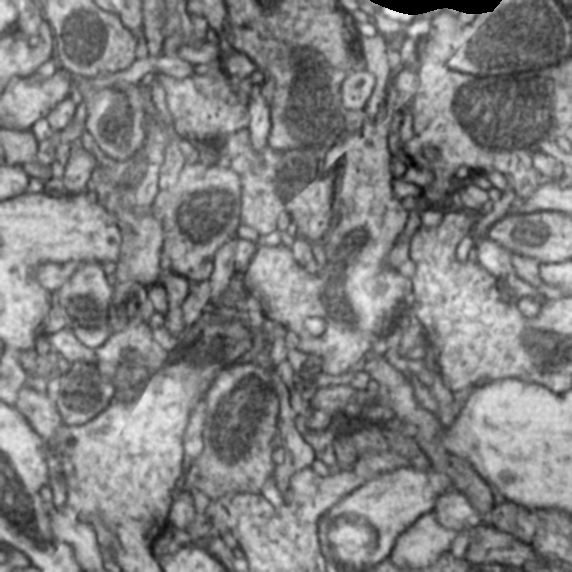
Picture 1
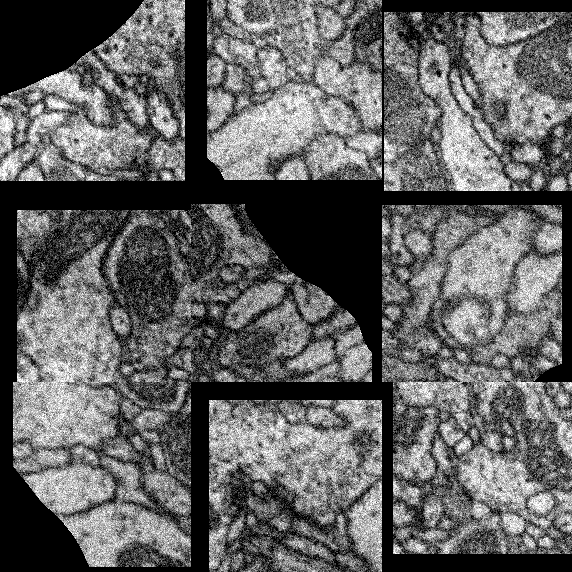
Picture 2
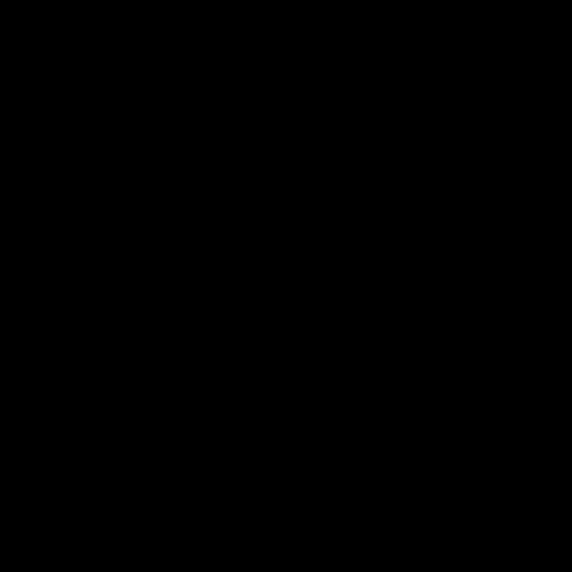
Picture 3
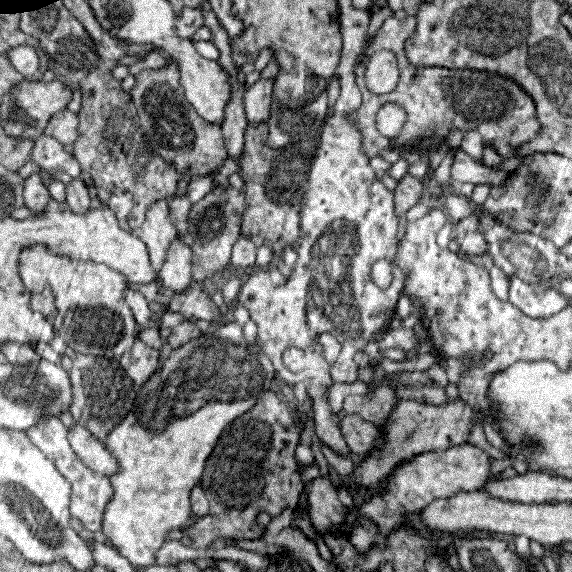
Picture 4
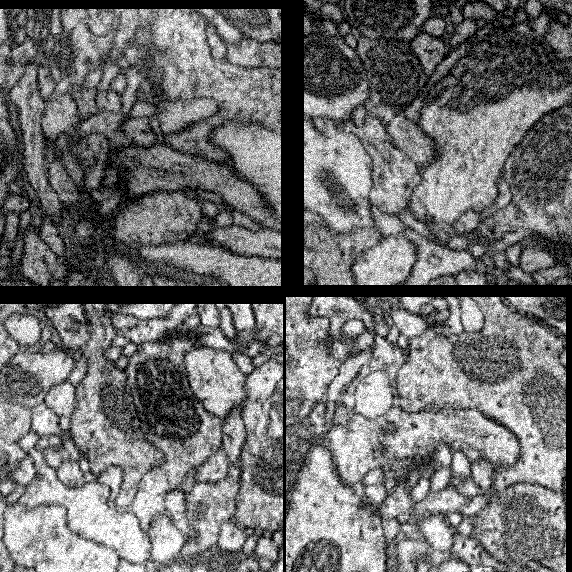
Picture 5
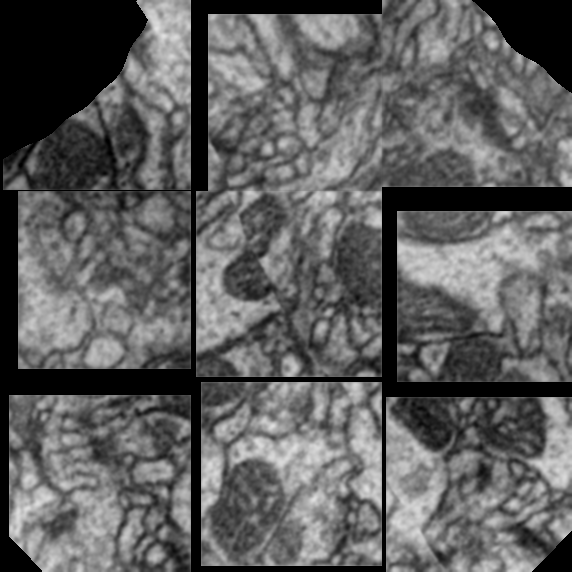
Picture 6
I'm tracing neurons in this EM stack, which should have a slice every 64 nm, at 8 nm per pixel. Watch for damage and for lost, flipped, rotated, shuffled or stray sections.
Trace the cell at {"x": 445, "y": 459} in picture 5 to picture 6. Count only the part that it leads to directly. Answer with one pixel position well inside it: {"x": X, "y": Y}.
{"x": 82, "y": 277}

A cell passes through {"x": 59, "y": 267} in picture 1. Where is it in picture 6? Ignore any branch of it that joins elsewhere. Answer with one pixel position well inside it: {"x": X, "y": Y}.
{"x": 465, "y": 462}

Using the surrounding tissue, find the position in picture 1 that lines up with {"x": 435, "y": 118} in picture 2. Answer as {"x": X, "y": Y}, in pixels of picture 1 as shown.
{"x": 335, "y": 130}

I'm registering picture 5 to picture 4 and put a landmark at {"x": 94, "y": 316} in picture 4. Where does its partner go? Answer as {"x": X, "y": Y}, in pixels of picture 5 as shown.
{"x": 386, "y": 2}

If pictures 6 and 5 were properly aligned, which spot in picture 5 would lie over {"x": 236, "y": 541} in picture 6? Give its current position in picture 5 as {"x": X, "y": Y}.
{"x": 150, "y": 367}

